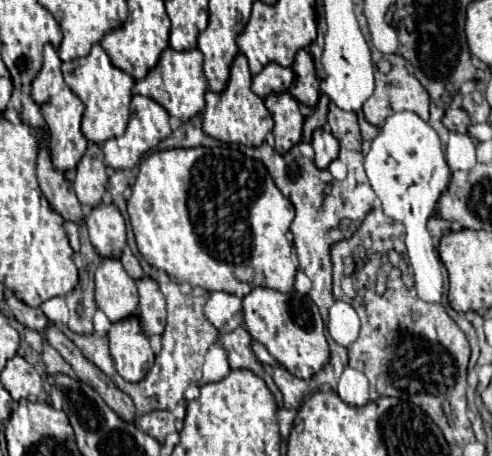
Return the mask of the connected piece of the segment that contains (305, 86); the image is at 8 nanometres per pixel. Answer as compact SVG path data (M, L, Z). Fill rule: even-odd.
M301 49L297 53L295 63L293 63L293 71L295 71L295 81L289 87L289 93L299 103L303 103L307 107L315 107L317 99L319 99L319 79L317 79L313 59L307 49Z

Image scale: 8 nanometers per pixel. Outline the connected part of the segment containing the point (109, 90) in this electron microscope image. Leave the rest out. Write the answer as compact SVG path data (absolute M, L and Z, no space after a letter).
M99 43L91 47L89 55L63 63L63 77L65 77L65 83L71 87L71 91L85 105L81 131L89 141L103 143L111 137L119 137L125 133L125 127L129 121L131 89L135 85L135 79L123 69L117 69Z

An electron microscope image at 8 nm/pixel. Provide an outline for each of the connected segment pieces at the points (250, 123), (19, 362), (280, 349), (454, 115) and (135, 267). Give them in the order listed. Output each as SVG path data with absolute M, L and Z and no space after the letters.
M237 53L231 75L221 93L207 91L205 93L205 111L203 111L203 131L209 137L229 141L229 143L243 143L243 145L261 145L267 137L267 133L273 129L271 113L267 111L261 97L257 97L251 91L251 71L247 65L247 57L243 53Z
M15 355L13 359L7 361L7 365L1 373L1 383L5 385L5 389L9 389L9 393L15 401L19 401L19 399L37 401L39 393L43 389L43 381L41 381L39 373L21 355Z
M255 287L243 297L243 317L249 335L263 343L267 351L295 377L309 379L329 361L329 345L325 339L323 319L317 305L297 291L281 293L269 287Z
M447 107L445 109L445 115L443 115L443 125L449 129L449 131L457 131L457 133L467 133L469 129L469 115L465 113L465 109L461 107Z
M125 247L125 249L123 249L123 253L121 253L121 263L123 263L125 271L127 271L133 279L141 279L141 277L143 277L143 269L141 269L141 265L139 265L137 257L131 253L131 249L129 249L129 247Z

